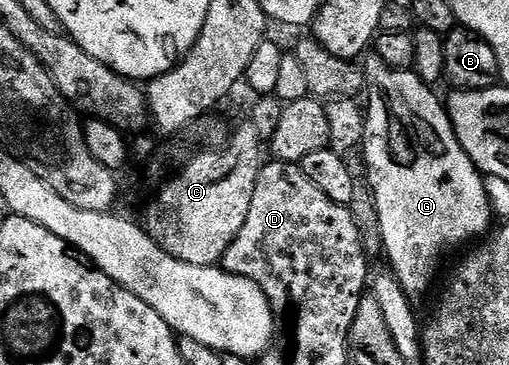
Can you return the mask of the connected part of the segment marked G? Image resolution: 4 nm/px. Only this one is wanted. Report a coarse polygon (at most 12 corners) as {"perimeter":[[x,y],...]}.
{"perimeter":[[368,55],[361,151],[408,296],[488,233],[444,101]]}

